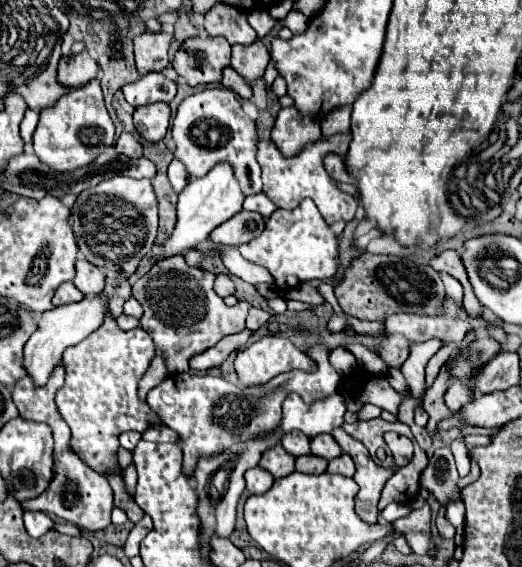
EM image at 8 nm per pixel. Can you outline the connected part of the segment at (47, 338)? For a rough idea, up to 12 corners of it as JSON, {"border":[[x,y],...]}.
{"border":[[103,294],[45,312],[25,344],[23,368],[45,386],[65,348],[103,320]]}

